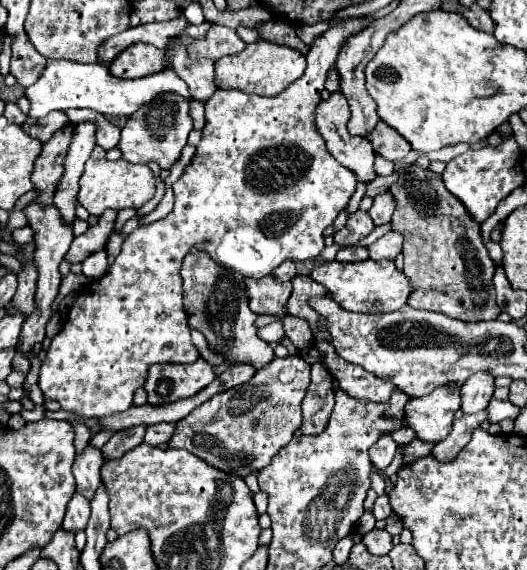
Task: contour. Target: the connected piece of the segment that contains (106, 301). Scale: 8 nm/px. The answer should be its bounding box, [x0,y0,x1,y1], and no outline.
[38,16,372,418]

